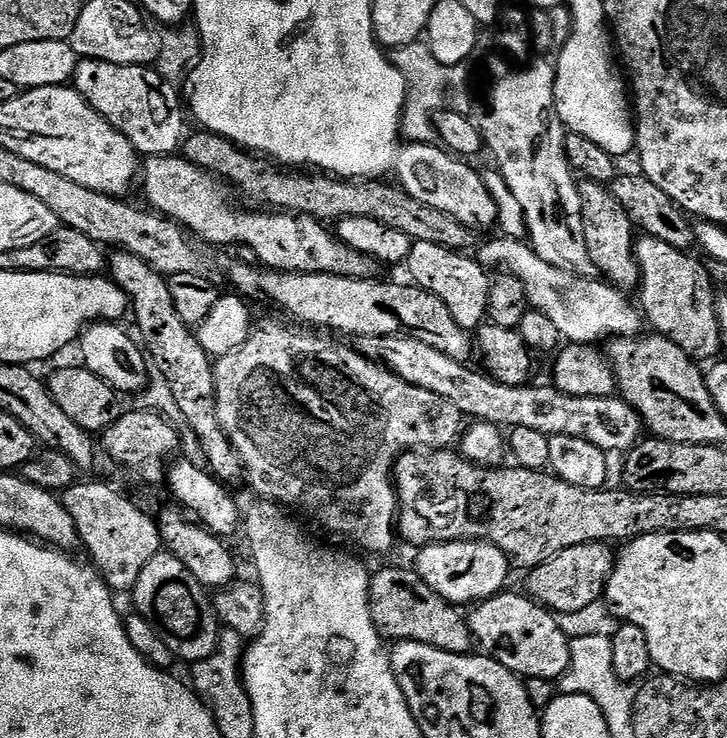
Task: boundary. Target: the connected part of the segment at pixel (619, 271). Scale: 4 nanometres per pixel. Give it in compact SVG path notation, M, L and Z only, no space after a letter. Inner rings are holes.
M581 179L578 187L582 202L582 230L586 233L586 250L593 269L612 287L625 294L631 293L631 288L632 291L639 289L640 263L636 257L638 232L630 214L622 210L622 202L614 198L609 185Z

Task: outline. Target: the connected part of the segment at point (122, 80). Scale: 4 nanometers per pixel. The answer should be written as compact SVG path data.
M81 59L76 68L76 72L73 74L71 78L71 83L74 85L76 89L76 93L83 98L83 100L94 109L98 114L102 114L102 118L106 118L106 122L110 122L115 126L120 133L124 135L124 137L132 143L133 146L136 147L137 153L141 157L146 156L170 156L173 155L181 147L182 141L185 139L186 131L184 132L184 112L186 116L186 108L182 103L182 96L175 92L173 85L168 81L164 80L159 74L156 72L155 67L145 66L145 65L114 65L110 62L106 61L98 61L98 60L87 60Z

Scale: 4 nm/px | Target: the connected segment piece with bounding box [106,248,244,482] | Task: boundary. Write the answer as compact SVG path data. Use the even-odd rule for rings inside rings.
M121 248L107 253L106 272L128 295L131 315L136 315L133 316L134 323L143 329L143 351L151 367L160 370L168 383L167 391L171 403L176 403L181 418L192 427L208 471L221 482L241 479L244 476L244 464L218 422L213 357L209 356L206 350L202 350L202 342L198 342L195 331L189 324L182 322L178 310L174 310L174 298L170 298L167 279L142 258Z

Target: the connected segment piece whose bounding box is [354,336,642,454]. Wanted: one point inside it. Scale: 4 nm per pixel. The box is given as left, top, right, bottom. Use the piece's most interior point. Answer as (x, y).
(610, 423)

